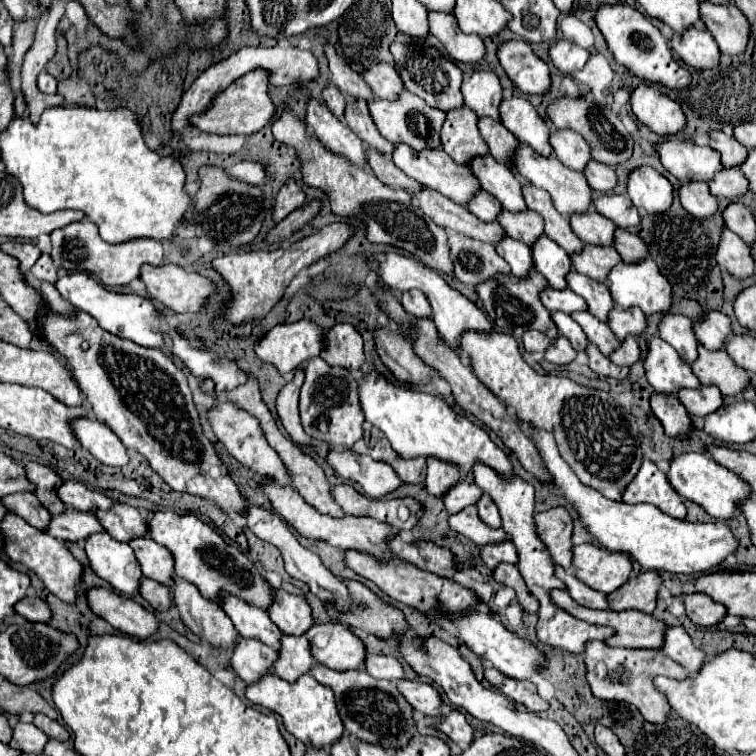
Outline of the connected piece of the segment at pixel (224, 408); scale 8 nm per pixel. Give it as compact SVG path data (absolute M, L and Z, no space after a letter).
M218 401L218 403L214 403L214 407L208 409L208 423L214 429L214 435L218 437L218 441L228 449L228 453L236 461L240 461L242 465L250 467L260 477L272 477L280 485L288 485L290 483L288 481L288 473L286 473L284 463L280 461L278 453L268 445L258 421L252 419L244 409L236 407L230 401Z

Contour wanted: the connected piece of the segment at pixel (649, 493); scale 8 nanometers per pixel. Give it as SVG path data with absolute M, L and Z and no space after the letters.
M644 459L636 477L624 489L622 499L628 503L652 503L670 517L684 519L686 507L676 489L670 485L666 473L662 473L652 461Z

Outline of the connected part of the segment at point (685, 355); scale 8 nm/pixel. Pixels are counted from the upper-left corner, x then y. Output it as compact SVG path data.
M668 313L660 321L660 337L678 351L678 355L682 357L684 363L692 365L692 361L696 361L698 341L696 341L696 335L692 329L692 321L688 317Z

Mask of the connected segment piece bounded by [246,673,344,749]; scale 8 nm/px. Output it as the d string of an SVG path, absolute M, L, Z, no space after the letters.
M270 673L268 677L260 679L258 683L252 683L246 687L246 699L254 705L260 705L260 707L266 707L266 709L278 713L284 721L286 731L292 733L302 743L312 745L314 749L330 747L344 733L344 725L340 721L332 689L320 685L312 675L304 675L304 677L300 677L300 681L288 683L280 677L276 677L274 673Z

